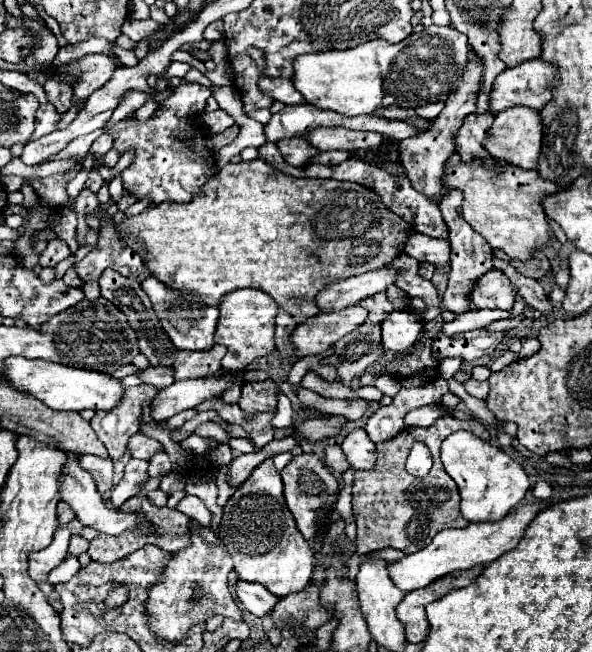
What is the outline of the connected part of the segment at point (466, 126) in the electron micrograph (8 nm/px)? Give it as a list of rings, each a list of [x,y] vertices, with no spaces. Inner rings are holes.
[[[474,112],[474,114],[466,116],[466,120],[456,136],[456,150],[460,152],[460,156],[466,164],[480,160],[480,162],[484,162],[486,168],[492,168],[496,174],[502,174],[504,172],[504,166],[500,164],[502,160],[490,156],[488,150],[484,148],[484,140],[488,138],[492,122],[494,122],[492,112],[484,112],[484,114]]]

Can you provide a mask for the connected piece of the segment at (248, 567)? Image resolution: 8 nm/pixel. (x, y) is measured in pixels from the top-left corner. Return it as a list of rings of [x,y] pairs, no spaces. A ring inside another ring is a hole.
[[[272,458],[260,462],[230,496],[224,506],[218,534],[226,552],[234,560],[234,572],[240,580],[258,582],[278,598],[290,592],[300,592],[310,582],[314,570],[314,550],[308,540],[302,540],[292,512],[286,508],[284,484]]]

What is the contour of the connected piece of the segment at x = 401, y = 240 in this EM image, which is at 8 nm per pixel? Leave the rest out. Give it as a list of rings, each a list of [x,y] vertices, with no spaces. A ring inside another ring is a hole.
[[[252,160],[252,162],[238,162],[238,164],[226,164],[224,168],[220,168],[204,186],[202,192],[194,194],[190,202],[184,204],[160,204],[160,206],[148,206],[142,214],[132,216],[132,218],[124,218],[124,222],[120,226],[116,226],[120,238],[132,248],[136,250],[142,260],[146,262],[146,266],[150,268],[152,276],[158,276],[158,280],[166,282],[172,288],[184,288],[184,290],[194,290],[204,304],[214,304],[218,306],[222,296],[240,288],[258,288],[266,294],[270,294],[276,304],[286,310],[288,314],[294,316],[296,324],[306,322],[308,318],[316,316],[320,312],[320,306],[316,302],[316,294],[330,282],[334,280],[342,280],[342,278],[350,278],[350,276],[358,276],[362,272],[368,270],[378,270],[384,268],[390,260],[394,260],[398,254],[402,254],[404,244],[408,240],[410,234],[414,234],[414,226],[410,222],[406,222],[404,218],[400,218],[398,214],[394,214],[382,200],[380,196],[368,188],[362,186],[358,182],[350,182],[350,180],[324,180],[324,178],[294,178],[294,176],[286,176],[280,170],[276,170],[274,166],[270,166],[264,160]]]

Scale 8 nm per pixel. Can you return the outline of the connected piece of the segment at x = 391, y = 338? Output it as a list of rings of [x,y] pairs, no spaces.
[[[394,310],[382,322],[382,346],[392,352],[404,352],[412,348],[424,330],[424,322],[408,310]]]

